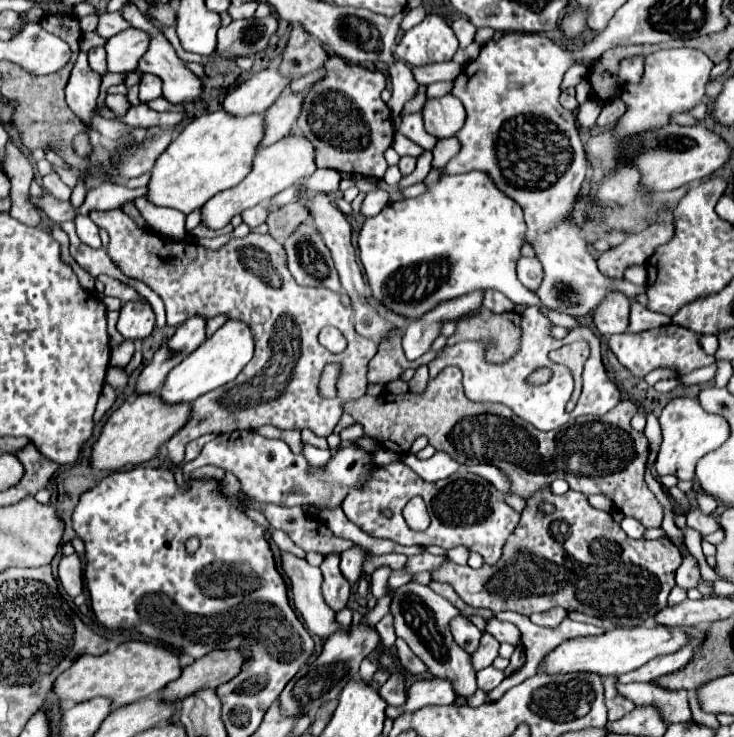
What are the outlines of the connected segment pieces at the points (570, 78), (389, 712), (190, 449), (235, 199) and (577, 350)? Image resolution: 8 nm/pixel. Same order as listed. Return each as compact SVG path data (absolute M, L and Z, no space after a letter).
M574 65L574 67L570 67L568 73L564 75L564 81L562 81L562 87L560 87L560 89L566 91L566 89L578 85L580 79L584 79L586 75L588 75L588 69L586 69L586 67L582 67L582 65Z
M420 679L412 685L412 697L408 697L404 707L386 707L386 717L396 719L398 715L406 711L418 711L426 705L452 705L456 699L456 693L452 685L444 679Z
M204 435L204 437L196 439L196 441L192 441L192 443L186 447L186 461L192 461L192 459L196 459L196 457L200 455L200 451L202 451L204 443L212 441L214 437L216 437L216 435Z
M302 133L286 135L278 143L260 149L256 153L254 167L246 175L246 179L242 179L236 187L228 189L228 191L222 191L220 195L214 195L208 203L204 203L204 207L202 207L202 221L210 229L222 229L224 225L230 223L230 219L234 215L238 215L238 213L242 213L248 207L254 207L258 203L270 201L276 193L292 187L296 181L300 181L300 179L304 179L304 177L308 177L308 175L312 175L316 171L314 155L316 155L314 145Z
M576 341L572 345L566 345L566 347L553 350L550 353L549 357L553 362L566 365L570 369L570 373L574 377L574 383L576 383L570 400L566 405L568 407L567 412L573 411L578 401L578 395L580 395L580 389L582 389L582 379L580 379L582 365L588 359L588 355L590 355L590 347L588 347L586 341Z

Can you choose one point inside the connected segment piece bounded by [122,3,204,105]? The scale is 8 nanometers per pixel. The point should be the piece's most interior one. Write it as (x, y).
(181, 86)

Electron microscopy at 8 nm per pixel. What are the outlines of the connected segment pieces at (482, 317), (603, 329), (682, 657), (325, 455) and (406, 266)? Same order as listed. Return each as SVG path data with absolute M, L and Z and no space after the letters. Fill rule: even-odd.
M480 309L478 313L456 321L458 331L448 338L446 346L452 346L465 340L489 341L486 351L488 363L504 363L516 355L520 349L520 315L510 313L492 313L488 309Z
M608 293L594 311L596 329L604 337L610 337L614 333L626 333L628 331L628 305L630 305L630 300L625 295Z
M686 647L686 651L678 651L676 655L662 655L652 659L650 663L646 663L644 667L624 673L618 677L620 683L646 683L646 681L654 681L658 677L676 673L680 669L684 669L694 657L694 651L690 647Z
M304 445L304 457L308 459L308 463L312 467L324 467L330 461L332 453L330 453L330 449L324 449L322 451L322 449L316 449L312 445Z
M484 171L440 175L426 193L388 203L378 215L368 217L358 235L370 295L396 315L416 321L444 301L472 291L496 289L512 303L540 307L552 323L568 331L580 322L565 313L546 309L516 277L516 263L526 245L522 207L502 193Z

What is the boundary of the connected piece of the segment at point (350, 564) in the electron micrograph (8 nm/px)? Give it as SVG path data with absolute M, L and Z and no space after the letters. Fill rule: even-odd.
M354 545L350 549L346 549L342 553L342 561L340 561L340 569L344 573L344 577L350 583L356 583L362 577L362 563L364 563L364 553L366 549L362 545Z

